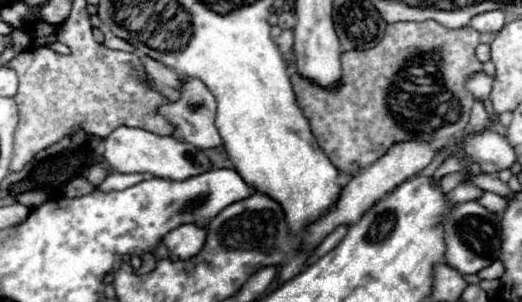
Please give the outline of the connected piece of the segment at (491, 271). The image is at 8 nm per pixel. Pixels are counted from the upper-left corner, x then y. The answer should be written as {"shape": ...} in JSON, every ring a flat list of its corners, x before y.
{"shape":[[493,261,483,271,479,271,479,279,499,279,503,275,503,265,499,261]]}

